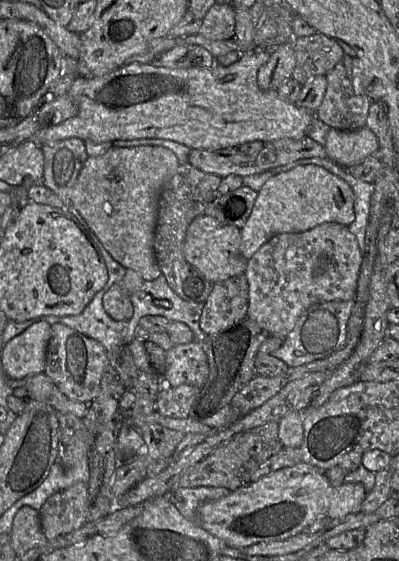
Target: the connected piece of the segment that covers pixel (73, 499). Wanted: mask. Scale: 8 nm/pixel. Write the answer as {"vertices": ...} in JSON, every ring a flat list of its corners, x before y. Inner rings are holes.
{"vertices":[[78,482,54,493,42,505,39,516,48,542,81,528,88,516,88,484]]}

